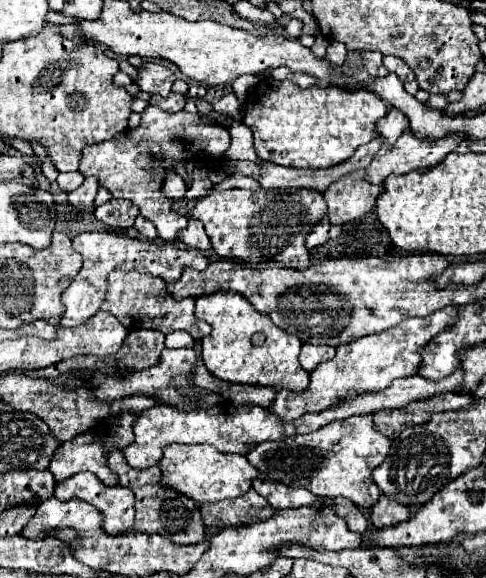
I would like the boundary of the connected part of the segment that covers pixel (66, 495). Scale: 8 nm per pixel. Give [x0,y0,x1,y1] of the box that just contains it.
[55,472,135,536]

